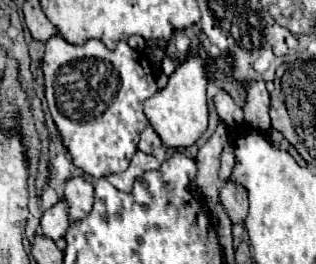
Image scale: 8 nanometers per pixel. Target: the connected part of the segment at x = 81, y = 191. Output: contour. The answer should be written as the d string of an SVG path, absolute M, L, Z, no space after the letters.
M83 176L67 180L65 202L69 204L69 218L71 220L85 218L93 208L93 184Z

